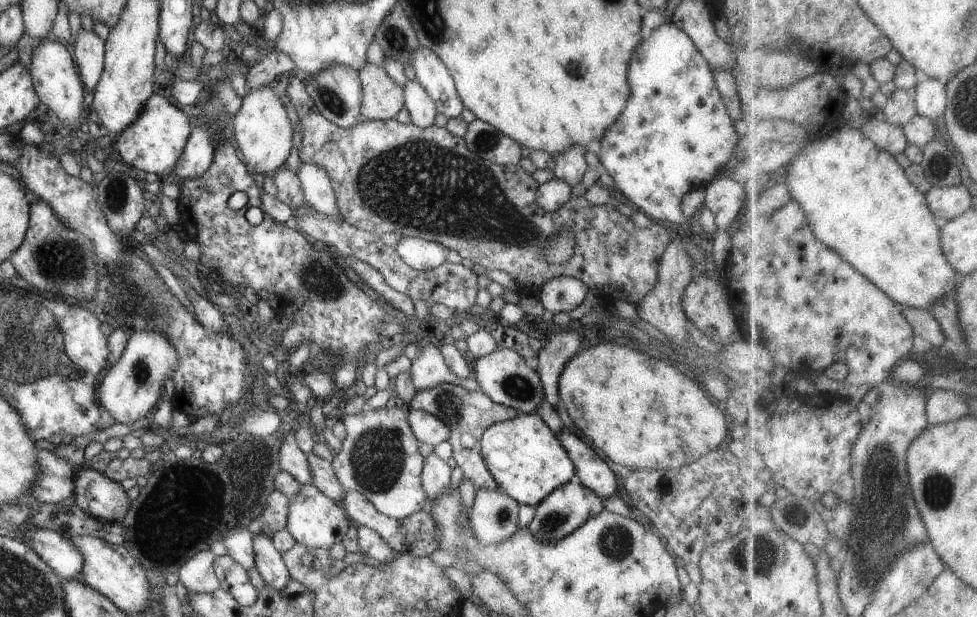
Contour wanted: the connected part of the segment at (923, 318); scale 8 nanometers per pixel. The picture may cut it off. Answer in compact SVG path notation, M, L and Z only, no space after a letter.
M903 306L904 314L908 321L915 327L917 336L922 336L929 341L933 347L941 348L948 339L948 334L944 331L940 320L931 312L912 306Z

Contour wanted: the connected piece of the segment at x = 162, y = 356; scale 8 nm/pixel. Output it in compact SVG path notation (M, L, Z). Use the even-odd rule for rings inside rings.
M131 329L129 340L120 358L111 361L97 386L96 400L115 422L132 424L151 414L158 406L169 384L168 376L178 362L178 352L166 336Z

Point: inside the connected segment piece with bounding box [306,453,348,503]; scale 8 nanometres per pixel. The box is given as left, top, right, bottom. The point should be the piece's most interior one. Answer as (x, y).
(323, 477)

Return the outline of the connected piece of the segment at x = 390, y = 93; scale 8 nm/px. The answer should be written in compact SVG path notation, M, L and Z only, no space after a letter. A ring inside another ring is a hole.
M366 63L358 72L363 89L362 116L382 122L395 119L404 108L403 88L380 66Z

